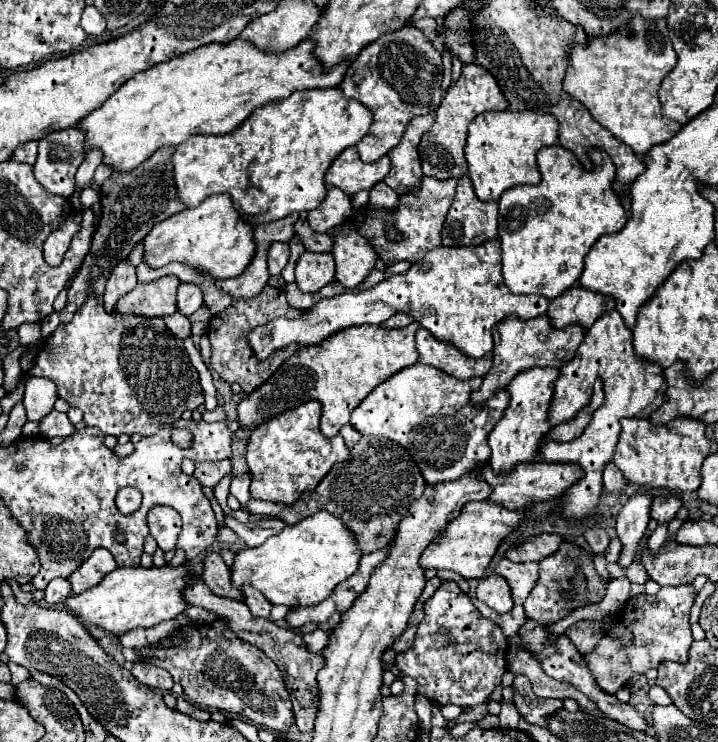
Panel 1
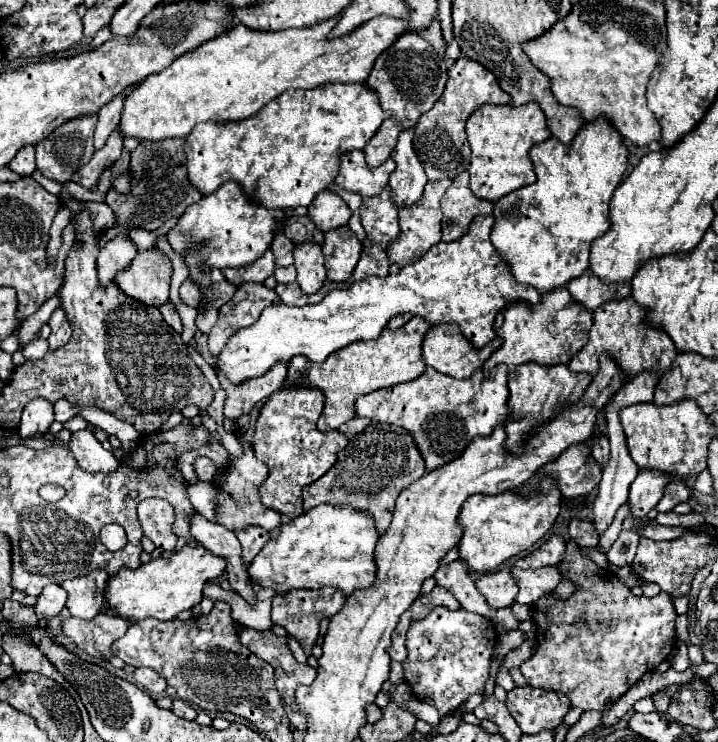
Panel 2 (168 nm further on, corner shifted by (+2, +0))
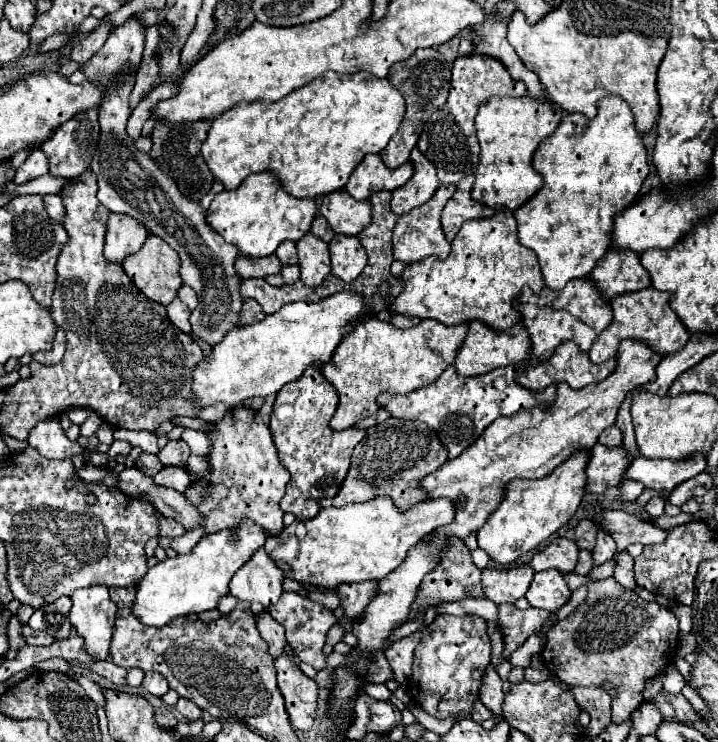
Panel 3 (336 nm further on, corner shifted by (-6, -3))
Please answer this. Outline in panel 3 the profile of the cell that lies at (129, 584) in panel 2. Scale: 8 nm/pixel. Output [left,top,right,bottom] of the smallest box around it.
[132,519,270,627]

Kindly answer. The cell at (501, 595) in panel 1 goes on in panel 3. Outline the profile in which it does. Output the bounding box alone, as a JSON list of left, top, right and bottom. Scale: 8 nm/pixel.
[482,565,534,603]

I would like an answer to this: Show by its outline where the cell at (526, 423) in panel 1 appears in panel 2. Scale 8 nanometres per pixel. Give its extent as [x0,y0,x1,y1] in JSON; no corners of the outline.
[504,362,592,454]

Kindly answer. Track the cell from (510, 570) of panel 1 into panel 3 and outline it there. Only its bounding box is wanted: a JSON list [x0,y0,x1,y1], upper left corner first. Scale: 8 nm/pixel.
[526,571,572,613]

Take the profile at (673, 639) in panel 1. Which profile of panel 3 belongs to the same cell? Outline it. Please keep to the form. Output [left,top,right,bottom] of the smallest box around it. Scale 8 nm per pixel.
[542,573,678,723]

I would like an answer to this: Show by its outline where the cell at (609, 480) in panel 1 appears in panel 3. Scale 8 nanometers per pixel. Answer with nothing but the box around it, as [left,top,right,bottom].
[598,425,622,447]

